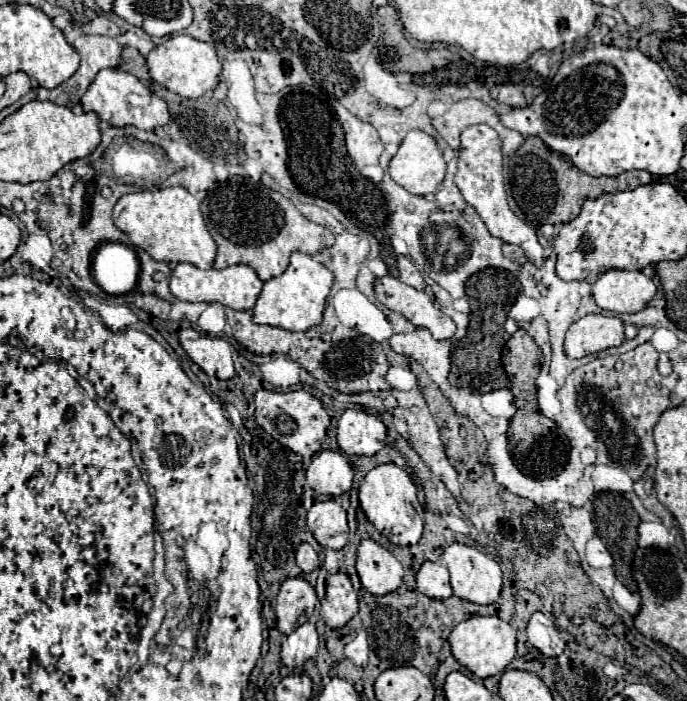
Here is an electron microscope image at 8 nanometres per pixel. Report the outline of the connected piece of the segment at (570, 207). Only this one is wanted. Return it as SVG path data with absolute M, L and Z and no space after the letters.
M527 137L525 143L517 149L515 155L519 155L519 157L523 157L523 155L537 155L537 157L543 159L545 163L549 163L551 171L555 173L555 185L557 185L555 207L553 207L551 215L549 215L547 221L545 221L545 223L553 223L553 225L555 225L555 223L569 223L569 221L573 221L573 219L579 215L581 205L583 205L585 199L593 199L593 197L599 197L599 195L603 195L603 193L631 191L631 189L635 189L635 187L639 187L639 185L645 185L645 183L651 183L651 181L653 181L647 171L627 171L627 173L623 173L623 175L619 175L619 177L591 177L591 175L579 171L571 161L565 161L561 153L551 151L539 137Z

